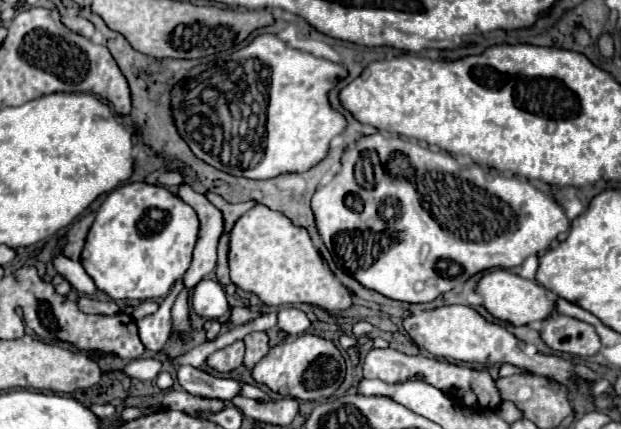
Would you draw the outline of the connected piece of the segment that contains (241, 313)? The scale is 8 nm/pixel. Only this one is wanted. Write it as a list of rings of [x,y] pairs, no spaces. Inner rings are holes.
[[[231,306],[231,312],[229,312],[229,324],[239,326],[239,324],[249,322],[249,318],[255,318],[255,316],[259,316],[259,314],[255,314],[255,312],[251,312],[251,310],[243,308],[243,306]]]

